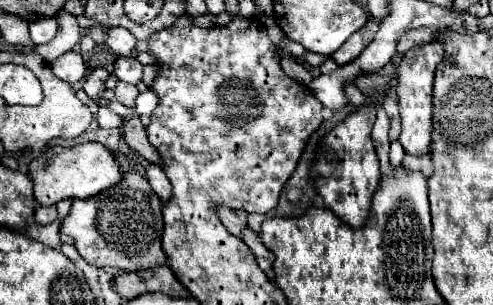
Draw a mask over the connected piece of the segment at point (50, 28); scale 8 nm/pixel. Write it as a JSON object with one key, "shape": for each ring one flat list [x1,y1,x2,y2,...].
{"shape":[[40,18,36,22,30,22,30,38,34,44,46,44,56,34,58,34,56,18]]}

